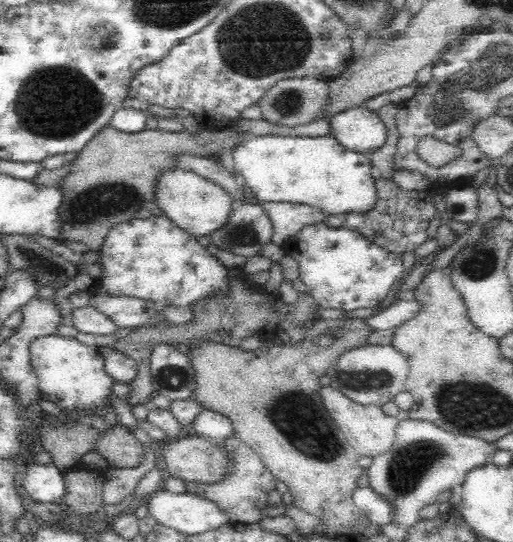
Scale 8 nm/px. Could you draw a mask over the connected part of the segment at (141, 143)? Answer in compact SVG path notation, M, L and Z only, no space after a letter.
M236 123L218 131L201 128L196 135L184 129L176 133L160 128L121 132L110 124L104 125L76 153L66 166L66 175L56 183L62 190L62 203L57 209L58 220L62 222L60 241L80 241L89 250L100 251L114 226L129 222L139 209L152 204L156 175L175 166L174 155L191 153L205 158L220 157L225 151L232 151L232 147L246 137L248 133L240 135L236 132Z

